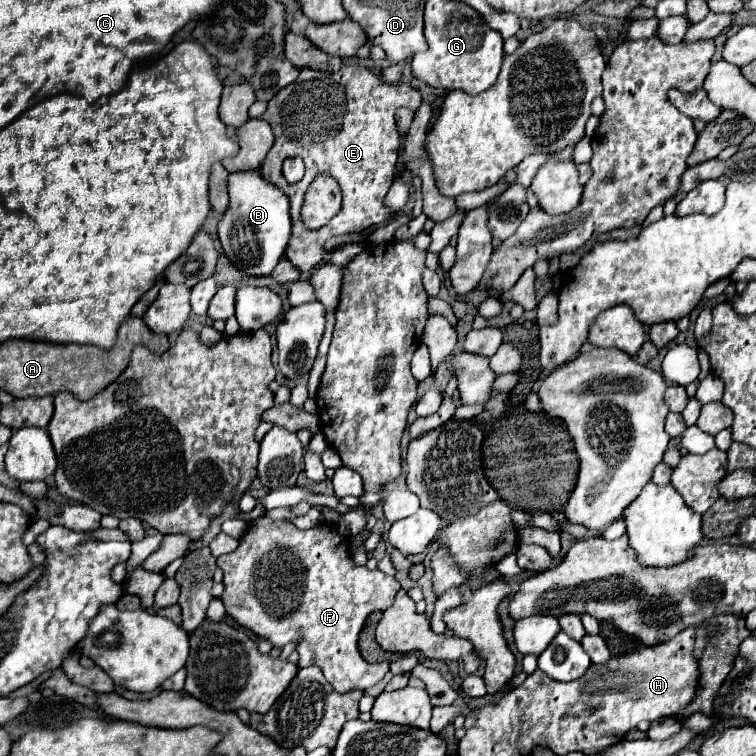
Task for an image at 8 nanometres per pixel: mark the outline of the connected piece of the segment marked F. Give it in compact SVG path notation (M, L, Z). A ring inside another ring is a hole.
M260 518L252 528L258 528L252 532L262 534L256 538L256 542L254 536L242 536L234 552L218 558L218 566L224 570L222 602L228 616L232 616L240 626L252 630L254 634L270 640L274 648L282 648L294 636L302 636L302 640L296 644L296 650L300 652L298 666L318 666L336 692L344 694L350 690L366 690L382 680L388 672L388 662L368 664L360 656L358 634L370 612L386 610L388 606L392 606L394 596L400 590L398 580L386 576L380 570L370 572L366 566L356 568L350 552L346 556L346 538L340 536L330 524L320 524L310 530L298 530L286 520Z

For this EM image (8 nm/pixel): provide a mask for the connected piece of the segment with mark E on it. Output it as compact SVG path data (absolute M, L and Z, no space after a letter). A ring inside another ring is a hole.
M346 64L346 66L342 66L342 68L340 68L338 72L334 72L334 74L328 74L328 72L320 72L320 70L310 70L310 68L304 68L304 70L300 70L300 76L298 76L298 80L296 80L296 82L292 82L292 86L286 86L284 90L280 90L280 92L278 92L278 94L276 94L276 96L274 96L274 98L272 98L272 100L268 102L268 110L264 112L264 116L262 116L262 118L264 118L264 120L266 120L266 122L268 122L270 126L272 126L272 130L274 130L274 138L276 138L276 140L274 140L274 146L272 146L272 150L270 150L268 154L266 154L266 158L264 158L264 162L262 162L262 168L260 168L260 172L262 172L262 176L264 176L264 178L266 178L268 182L272 182L272 184L276 184L278 188L282 188L282 190L284 190L284 194L286 194L286 196L290 198L290 216L292 216L292 238L290 238L290 242L288 242L288 250L286 250L286 258L288 258L288 260L290 260L290 262L292 262L292 264L294 264L294 266L296 266L298 270L302 270L302 272L310 272L310 270L314 270L316 266L320 266L320 264L324 264L324 262L326 262L326 258L328 258L328 256L324 254L324 242L326 242L328 238L332 238L332 236L338 236L338 234L352 234L352 232L362 232L362 230L368 230L368 228L374 228L374 226L380 226L380 224L384 224L386 220L390 220L390 218L394 216L394 212L390 212L390 210L388 210L388 208L384 206L384 196L386 196L386 192L388 192L388 190L390 190L390 186L392 186L392 176L394 176L394 166L396 166L396 160L398 160L398 150L400 150L400 146L402 146L402 136L400 136L400 132L398 132L398 126L396 126L396 110L398 110L398 108L402 108L402 106L408 106L408 108L414 108L414 106L420 106L420 104L422 104L422 96L420 96L420 92L418 92L416 88L412 88L410 84L384 84L384 82L382 82L382 80L380 80L380 78L378 78L378 76L376 76L374 72L370 72L368 68L362 68L362 66L356 66L356 64ZM324 78L330 78L330 80L332 80L332 86L330 86L330 84L326 86L326 84L324 84ZM320 90L324 90L324 94L322 94L322 96L318 94ZM328 102L332 104L332 108L330 108L330 112L334 112L334 114L330 114L330 112L328 112L326 116L330 116L330 118L320 118L320 116L322 116L322 110L324 110L324 108L328 108ZM292 156L298 156L298 158L302 158L302 160L304 160L304 166L306 166L306 172L304 172L304 178L302 178L300 182L296 182L296 184L288 184L288 182L286 182L286 178L282 176L282 162L284 162L286 158L292 158ZM320 172L328 172L330 176L334 176L334 178L338 180L338 184L340 184L340 188L342 188L342 196L344 196L344 202L342 202L342 210L340 210L340 212L336 214L336 218L332 218L332 220L330 220L330 222L328 222L328 224L326 224L324 228L320 228L320 230L304 230L304 224L302 224L302 220L300 220L300 208L302 208L302 196L304 196L304 192L306 192L306 188L308 188L308 184L312 182L312 178L314 178L316 174L320 174Z

